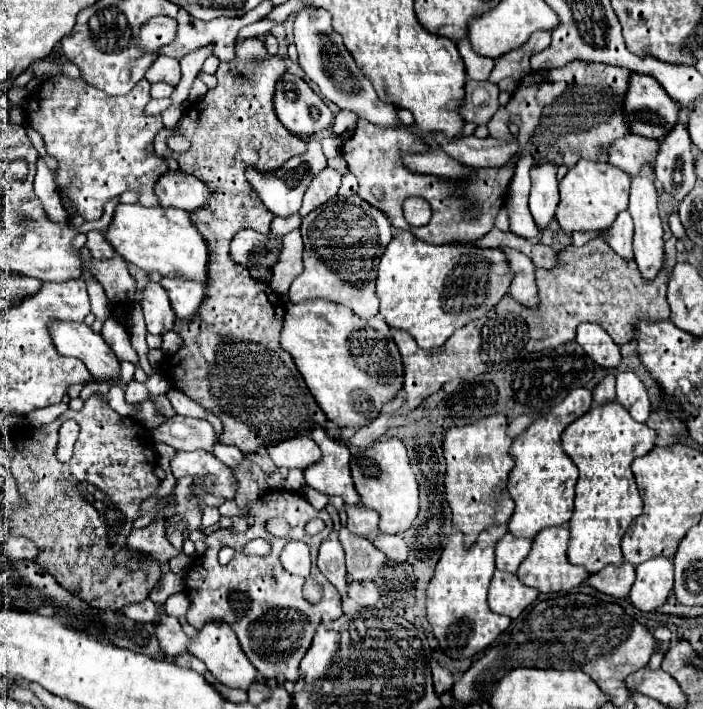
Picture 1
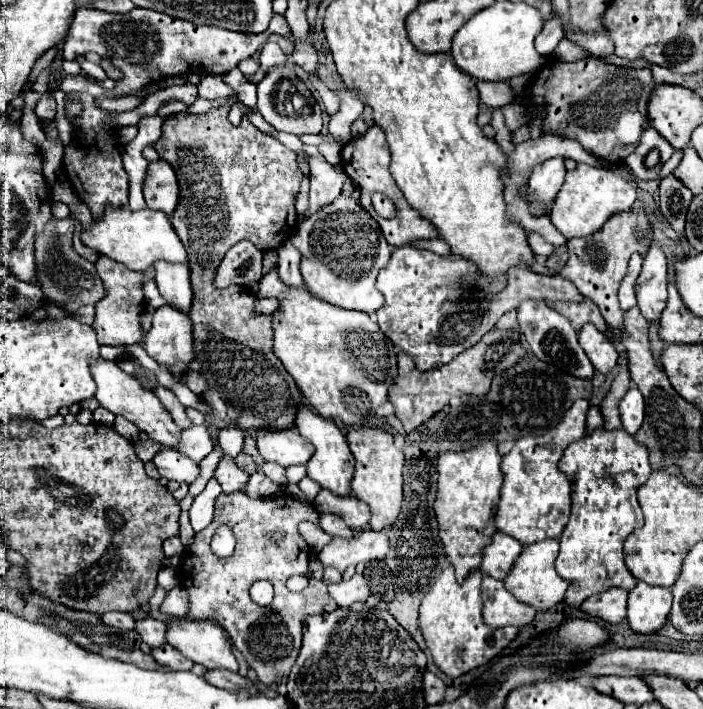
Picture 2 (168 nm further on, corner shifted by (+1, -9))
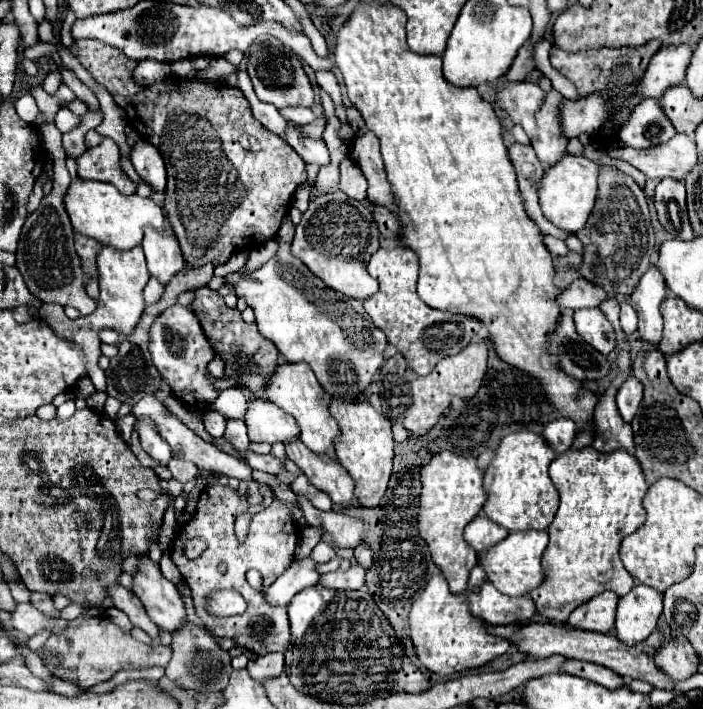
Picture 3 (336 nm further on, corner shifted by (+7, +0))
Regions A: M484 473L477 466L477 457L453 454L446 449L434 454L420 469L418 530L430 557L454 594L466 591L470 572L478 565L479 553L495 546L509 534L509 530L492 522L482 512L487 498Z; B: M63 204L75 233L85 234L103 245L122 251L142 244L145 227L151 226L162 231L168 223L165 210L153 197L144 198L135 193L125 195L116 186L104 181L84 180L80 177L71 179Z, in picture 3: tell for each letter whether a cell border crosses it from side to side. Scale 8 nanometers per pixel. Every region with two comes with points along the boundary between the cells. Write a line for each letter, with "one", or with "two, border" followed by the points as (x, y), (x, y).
A: two, border (481, 512), (465, 526), (462, 533), (463, 538), (478, 553)
B: one

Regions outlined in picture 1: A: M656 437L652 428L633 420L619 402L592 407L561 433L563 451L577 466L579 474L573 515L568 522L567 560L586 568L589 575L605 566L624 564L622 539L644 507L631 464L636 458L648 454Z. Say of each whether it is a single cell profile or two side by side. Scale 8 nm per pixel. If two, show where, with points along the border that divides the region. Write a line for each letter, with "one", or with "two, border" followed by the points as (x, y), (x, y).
A: one

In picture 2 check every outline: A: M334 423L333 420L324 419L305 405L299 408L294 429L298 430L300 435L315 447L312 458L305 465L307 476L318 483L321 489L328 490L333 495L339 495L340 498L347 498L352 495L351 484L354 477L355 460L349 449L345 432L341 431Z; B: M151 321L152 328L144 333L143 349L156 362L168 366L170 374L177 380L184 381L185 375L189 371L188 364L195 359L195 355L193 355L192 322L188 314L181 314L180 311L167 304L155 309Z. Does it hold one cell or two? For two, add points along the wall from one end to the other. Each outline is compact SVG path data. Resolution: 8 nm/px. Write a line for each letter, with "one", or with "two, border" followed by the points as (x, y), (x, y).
A: one
B: one

